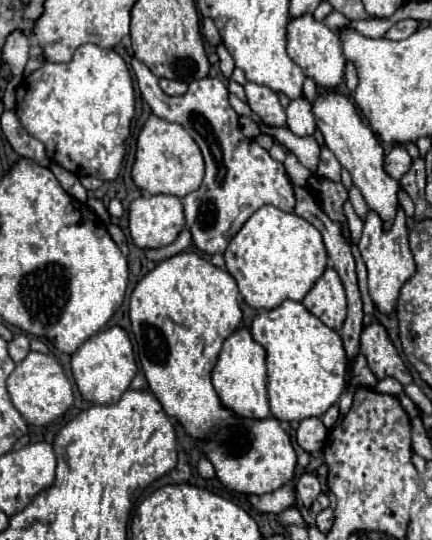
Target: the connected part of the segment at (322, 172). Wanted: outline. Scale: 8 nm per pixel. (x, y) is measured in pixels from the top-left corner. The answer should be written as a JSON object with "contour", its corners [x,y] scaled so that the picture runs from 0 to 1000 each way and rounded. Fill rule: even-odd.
{"contour":[[[743,274],[743,296],[729,322],[743,330],[762,330],[771,337],[789,333],[789,304],[780,300],[780,293],[766,285],[762,274]]]}

